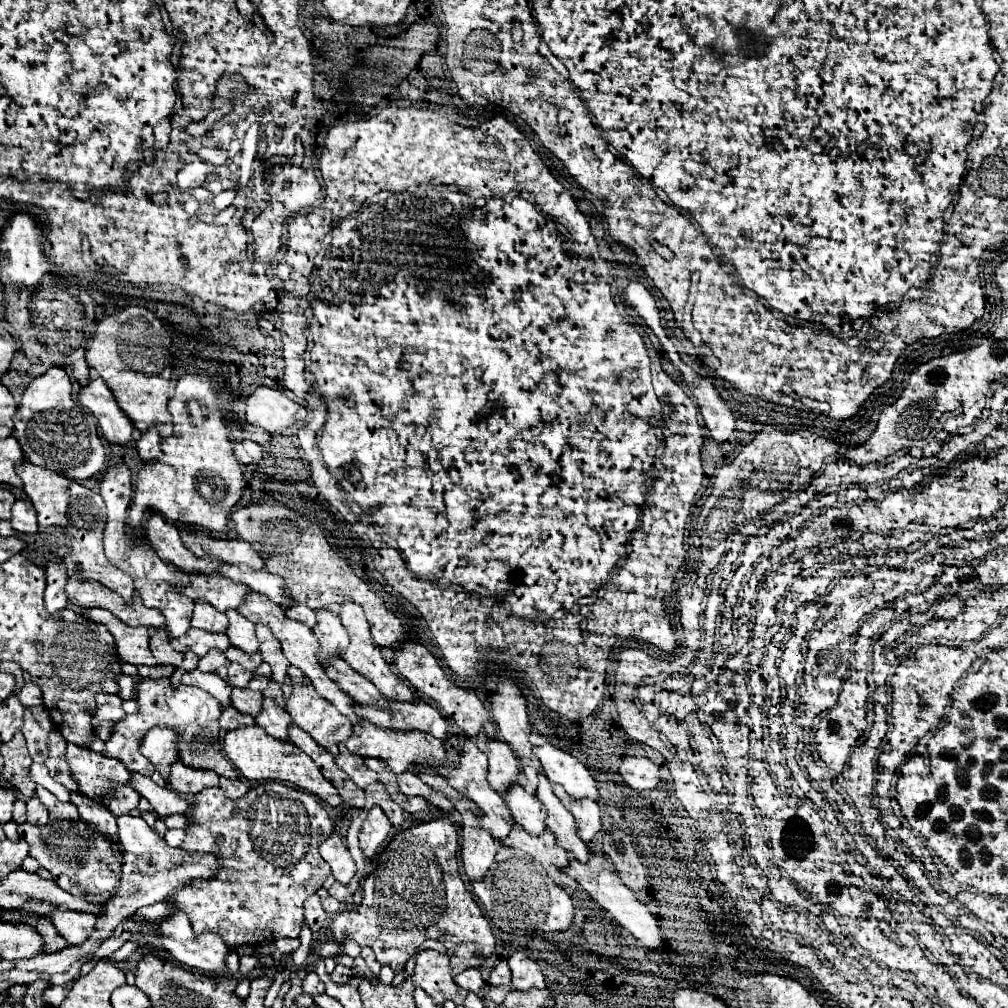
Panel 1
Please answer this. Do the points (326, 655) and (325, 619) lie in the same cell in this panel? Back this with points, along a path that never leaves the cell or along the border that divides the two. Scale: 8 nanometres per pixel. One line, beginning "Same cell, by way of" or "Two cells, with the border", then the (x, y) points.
Same cell, by way of (335, 637)

